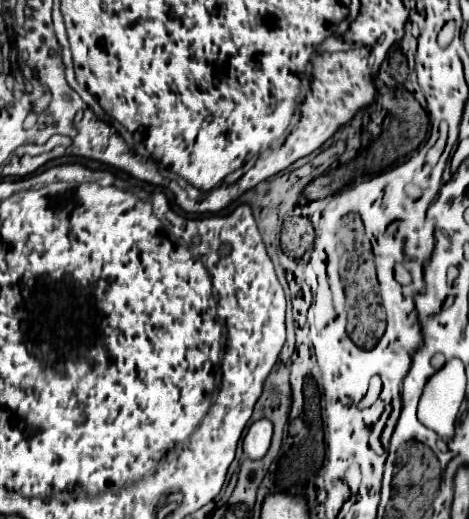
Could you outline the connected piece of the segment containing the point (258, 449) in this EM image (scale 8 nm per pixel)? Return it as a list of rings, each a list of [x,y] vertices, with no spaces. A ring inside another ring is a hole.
[[[260,419],[256,421],[246,437],[244,437],[244,453],[250,457],[250,459],[262,459],[270,447],[270,437],[272,437],[272,423],[268,419]]]

